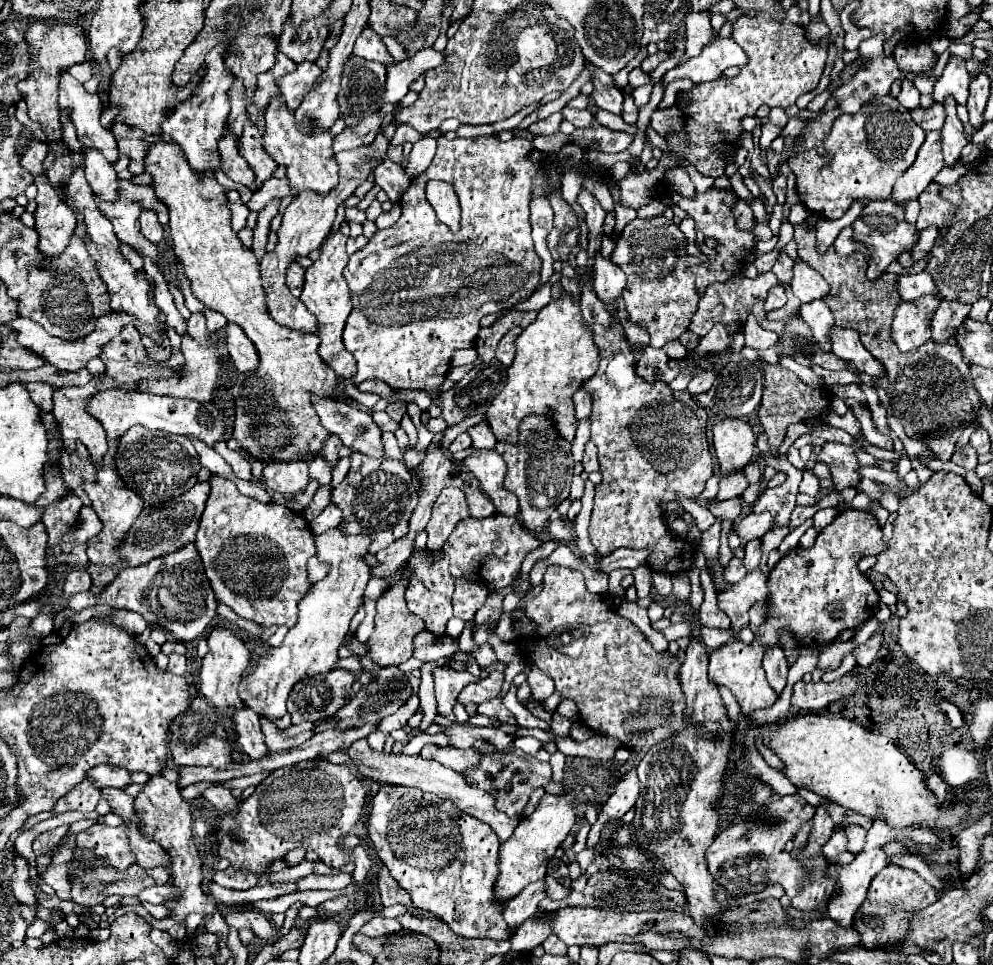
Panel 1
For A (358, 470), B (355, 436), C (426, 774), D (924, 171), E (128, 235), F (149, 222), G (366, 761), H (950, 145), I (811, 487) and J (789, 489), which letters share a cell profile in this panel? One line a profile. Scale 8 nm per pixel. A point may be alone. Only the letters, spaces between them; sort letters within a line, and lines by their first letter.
A
B
C G
D
E
F
H
I
J

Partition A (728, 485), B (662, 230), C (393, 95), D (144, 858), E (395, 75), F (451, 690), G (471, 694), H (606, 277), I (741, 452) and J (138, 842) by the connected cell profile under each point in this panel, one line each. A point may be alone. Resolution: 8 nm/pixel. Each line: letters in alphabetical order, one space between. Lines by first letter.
A
B
C E
D J
F
G
H
I

